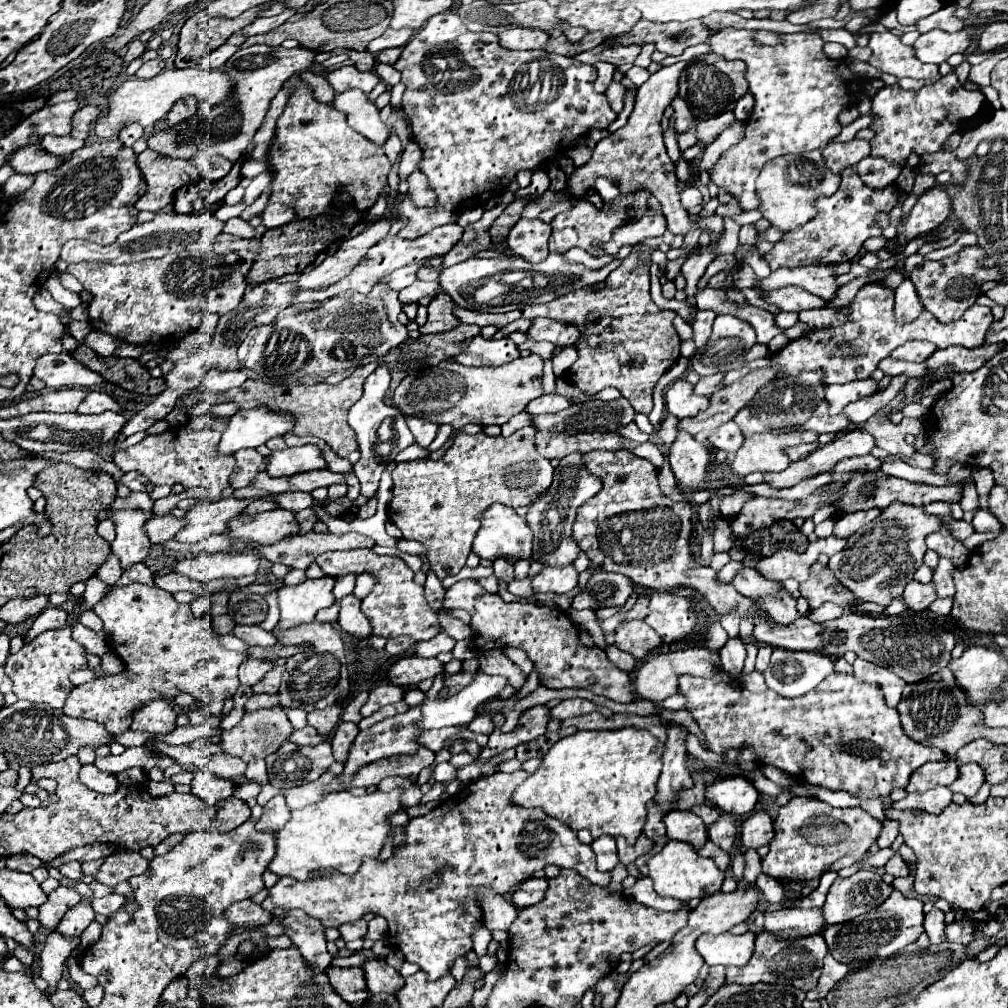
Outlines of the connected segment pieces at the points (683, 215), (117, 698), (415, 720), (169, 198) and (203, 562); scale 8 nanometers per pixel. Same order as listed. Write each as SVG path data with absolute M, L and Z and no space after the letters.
M675 63L669 67L661 67L657 73L653 73L641 87L637 93L637 101L635 101L635 109L627 121L627 125L619 131L615 131L611 137L601 139L597 143L597 147L593 149L593 157L587 165L577 167L573 175L569 175L569 191L561 191L561 193L551 193L545 191L545 195L537 197L533 203L541 203L543 209L549 209L555 205L553 197L561 195L565 199L577 199L583 197L587 193L587 189L593 187L595 177L603 175L607 179L611 179L621 193L635 193L635 191L651 191L657 201L663 207L663 215L667 217L667 229L671 233L681 233L685 235L689 229L697 227L697 223L693 223L689 219L689 213L683 209L683 205L679 203L679 193L677 193L677 177L673 171L673 163L667 155L667 149L663 145L663 135L661 135L661 119L663 119L663 111L665 107L671 103L671 99L677 95L677 81L679 81L679 73L685 69L687 63Z
M143 583L115 587L93 611L103 619L113 651L125 657L125 673L75 687L67 697L63 713L99 721L111 735L119 735L129 729L133 713L147 701L175 699L179 693L189 693L207 703L213 717L223 715L225 701L239 687L237 669L245 655L229 651L219 643L211 617L197 619L189 605L181 605L171 593Z
M421 705L417 707L411 707L407 713L403 715L395 715L395 717L389 717L389 719L383 719L381 723L365 729L365 731L359 731L357 739L355 739L355 745L351 747L351 753L349 753L349 759L345 763L345 769L341 775L337 775L329 785L327 785L327 793L331 791L339 791L339 789L347 789L351 779L355 777L355 773L363 767L363 765L369 765L373 761L379 761L379 759L387 759L387 757L395 757L395 755L401 755L401 753L413 753L419 749L419 717L421 717Z
M151 149L143 151L137 157L139 169L147 181L147 193L137 201L139 211L159 213L169 203L173 203L175 193L191 183L201 179L193 161L189 159L171 159L155 153Z
M215 553L215 555L199 555L195 559L181 561L175 571L187 575L193 581L209 581L221 577L243 577L253 575L259 569L257 553Z

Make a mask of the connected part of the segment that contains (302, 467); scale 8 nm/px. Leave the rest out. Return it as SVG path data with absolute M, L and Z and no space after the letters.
M303 445L271 453L271 463L267 467L267 473L271 477L289 477L309 469L325 469L325 467L327 461L317 445Z

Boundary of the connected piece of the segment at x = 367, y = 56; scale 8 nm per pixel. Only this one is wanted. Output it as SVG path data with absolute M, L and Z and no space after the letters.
M349 51L349 59L355 61L357 69L361 71L371 71L375 67L375 57L371 53L359 53L359 51Z

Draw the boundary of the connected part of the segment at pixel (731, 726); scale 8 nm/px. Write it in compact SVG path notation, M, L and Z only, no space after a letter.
M721 673L711 679L683 675L679 679L679 691L687 697L687 709L697 719L709 749L725 753L729 747L743 749L753 747L761 765L775 765L793 779L807 779L811 785L821 785L831 791L847 791L859 799L887 797L895 787L907 787L911 773L927 761L947 761L949 757L935 747L927 747L911 741L899 721L899 713L887 707L877 685L863 685L853 675L831 673L819 687L801 697L781 697L779 693L751 693L737 681L723 683Z

